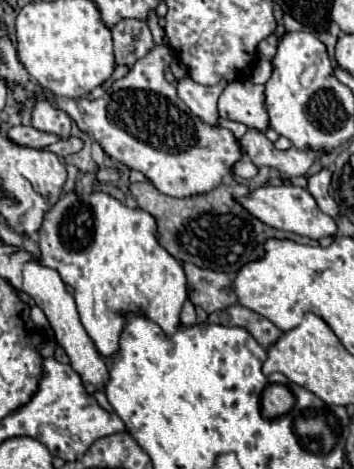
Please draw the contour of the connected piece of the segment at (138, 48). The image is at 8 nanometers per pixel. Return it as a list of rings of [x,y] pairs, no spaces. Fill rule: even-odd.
[[[122,20],[112,28],[114,54],[118,66],[132,68],[138,58],[144,58],[152,48],[154,40],[148,24],[142,20]]]

